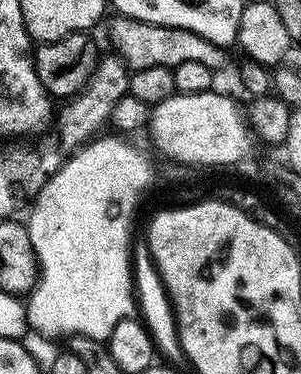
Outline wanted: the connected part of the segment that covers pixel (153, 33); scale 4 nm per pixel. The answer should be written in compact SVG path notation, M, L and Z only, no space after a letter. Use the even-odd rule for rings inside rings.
M113 18L112 28L108 35L112 38L115 54L119 55L132 71L150 69L150 65L162 65L174 68L182 65L182 61L199 61L213 69L219 69L224 63L225 48L206 41L206 37L198 37L198 33L190 33L190 29L174 29L162 25L150 25L137 19Z

